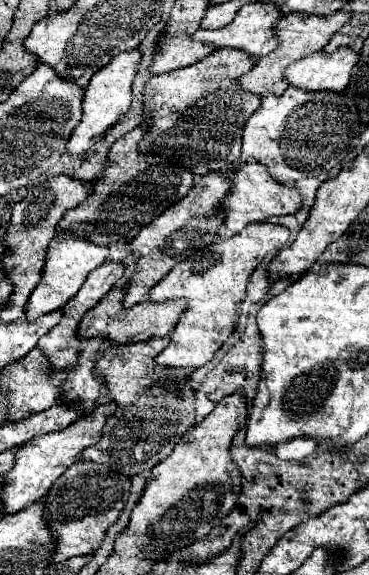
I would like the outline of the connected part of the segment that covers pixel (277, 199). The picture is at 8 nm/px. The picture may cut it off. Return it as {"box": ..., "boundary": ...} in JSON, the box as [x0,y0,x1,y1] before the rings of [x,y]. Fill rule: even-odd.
{"box":[220,162,300,232],"boundary":[[[246,162],[240,164],[238,168],[226,172],[230,190],[226,194],[226,200],[222,200],[220,212],[224,214],[222,224],[230,232],[242,232],[248,224],[262,222],[272,216],[282,216],[282,214],[294,214],[300,208],[300,194],[292,186],[282,186],[272,180],[268,170],[256,162]]]}

